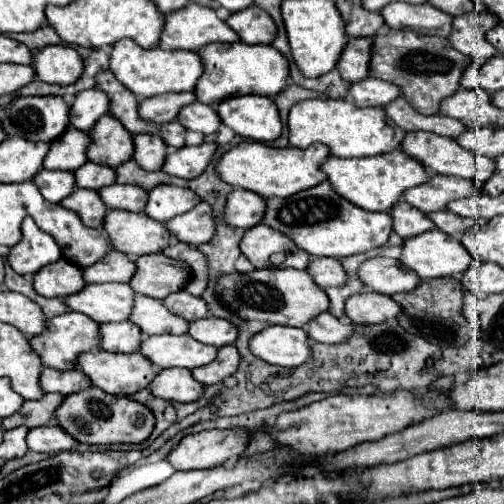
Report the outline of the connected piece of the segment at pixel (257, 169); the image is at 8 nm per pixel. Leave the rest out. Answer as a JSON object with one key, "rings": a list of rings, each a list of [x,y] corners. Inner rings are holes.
{"rings":[[[242,142],[220,158],[216,170],[220,178],[232,186],[252,190],[264,198],[272,198],[272,196],[284,198],[324,182],[326,174],[322,172],[320,166],[328,156],[330,156],[330,148],[326,144],[312,144],[310,148],[302,150],[294,146],[272,148],[260,142]]]}

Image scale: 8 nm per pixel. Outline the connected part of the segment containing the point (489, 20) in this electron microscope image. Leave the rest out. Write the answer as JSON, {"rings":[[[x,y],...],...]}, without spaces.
{"rings":[[[470,12],[456,16],[448,40],[454,48],[458,48],[458,52],[468,54],[476,64],[482,64],[496,56],[496,48],[486,40],[486,32],[498,24],[500,20],[492,12]]]}

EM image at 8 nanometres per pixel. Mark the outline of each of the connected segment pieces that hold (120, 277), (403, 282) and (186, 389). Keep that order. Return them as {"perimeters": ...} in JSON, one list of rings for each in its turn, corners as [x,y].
{"perimeters":[[[[112,250],[102,260],[84,268],[84,280],[92,282],[126,282],[126,276],[134,276],[136,262],[124,252]]],[[[372,258],[366,260],[360,266],[360,280],[382,294],[400,294],[400,292],[412,292],[420,284],[420,276],[416,272],[410,272],[402,266],[400,260],[394,258]]],[[[166,368],[158,372],[154,382],[150,384],[150,390],[164,400],[176,402],[196,402],[204,396],[204,386],[194,380],[188,368]]]]}

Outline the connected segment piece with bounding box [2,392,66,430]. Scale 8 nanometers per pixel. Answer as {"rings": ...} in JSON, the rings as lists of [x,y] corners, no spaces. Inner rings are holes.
{"rings":[[[54,392],[54,394],[46,394],[42,400],[32,400],[26,402],[22,406],[22,412],[16,412],[14,416],[4,418],[4,428],[18,428],[18,426],[28,426],[28,428],[36,428],[36,426],[46,426],[54,420],[54,412],[56,408],[64,402],[66,396]]]}

